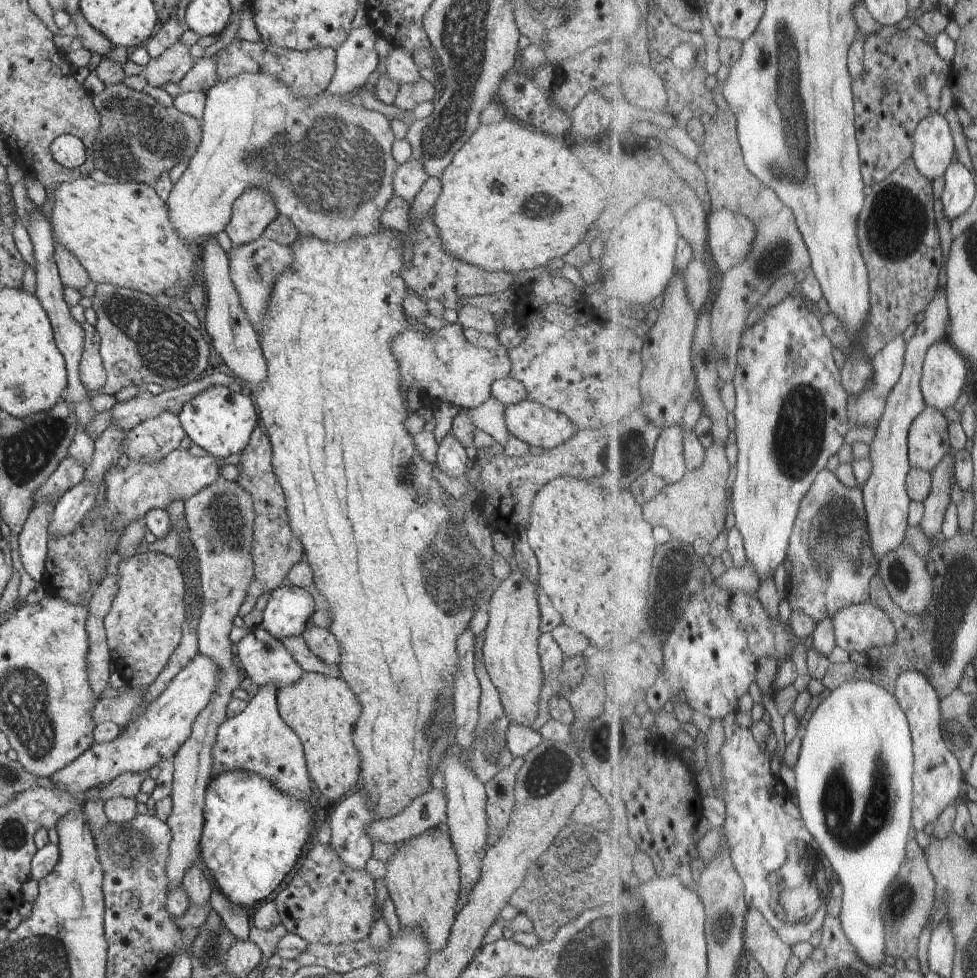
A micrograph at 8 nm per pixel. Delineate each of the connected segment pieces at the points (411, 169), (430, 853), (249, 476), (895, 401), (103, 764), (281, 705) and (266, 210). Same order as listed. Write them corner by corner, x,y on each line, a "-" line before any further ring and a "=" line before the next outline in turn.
411,157
404,164
400,164
395,171
393,196
400,196
402,200
406,200
410,204
428,178
429,176
425,172
422,162
=
433,829
404,841
391,860
386,860
386,888
396,907
400,927
424,932
430,955
448,944
455,922
456,906
461,891
459,862
451,836
=
260,426
254,428
254,432
250,436
250,443
241,453
240,462
237,468
237,482
252,496
254,502
254,542
252,542
252,559
254,560
254,571
256,572
248,594
239,608
238,616
244,618
254,608
258,598
262,594
268,594
286,584
286,579
292,566
302,561
303,547
302,542
296,538
296,534
292,532
286,511
286,496
282,486
278,484
278,476
274,472
272,465
273,447
272,444
260,429
=
938,290
938,298
932,302
925,312
923,323
919,324
913,339
909,342
907,366
903,378
890,396
888,409
878,425
877,437
871,445
871,459
874,462
874,473
865,485
868,513
870,514
870,530
872,530
872,546
880,560
906,543
908,530
911,529
911,508
915,502
910,495
910,480
915,468
911,460
911,430
922,414
929,408
923,390
925,364
929,350
936,342
949,338
948,324
953,322
948,290
=
198,654
168,682
164,692
144,708
144,714
124,727
114,740
94,743
79,758
54,772
49,779
56,784
57,790
83,796
94,786
106,785
126,772
146,773
154,766
159,766
164,758
173,758
188,739
196,716
208,706
220,674
220,668
210,658
=
303,672
292,686
277,690
277,708
280,717
300,738
310,778
330,802
347,796
360,781
360,752
354,745
356,722
362,714
362,704
356,694
340,677
=
248,188
238,198
231,209
231,220
225,234
232,242
233,248
244,246
260,238
268,227
279,216
276,204
266,190

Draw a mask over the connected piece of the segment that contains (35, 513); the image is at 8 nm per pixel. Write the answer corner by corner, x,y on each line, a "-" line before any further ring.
50,498
37,502
19,533
20,560
36,583
42,582
48,553
49,522
54,507

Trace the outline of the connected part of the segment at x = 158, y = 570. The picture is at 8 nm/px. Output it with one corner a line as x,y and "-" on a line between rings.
156,551
134,554
121,560
113,571
113,582
118,586
112,608
104,618
106,642
110,650
113,669
117,670
128,687
152,685
168,665
170,656
178,648
184,630
186,612
186,585
180,564
172,556

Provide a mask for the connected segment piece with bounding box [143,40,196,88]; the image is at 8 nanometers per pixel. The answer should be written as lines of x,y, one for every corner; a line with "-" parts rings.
180,40
164,50
160,57
151,58
143,74
152,87
161,88
169,82
178,84
193,68
195,61
191,56
190,46

